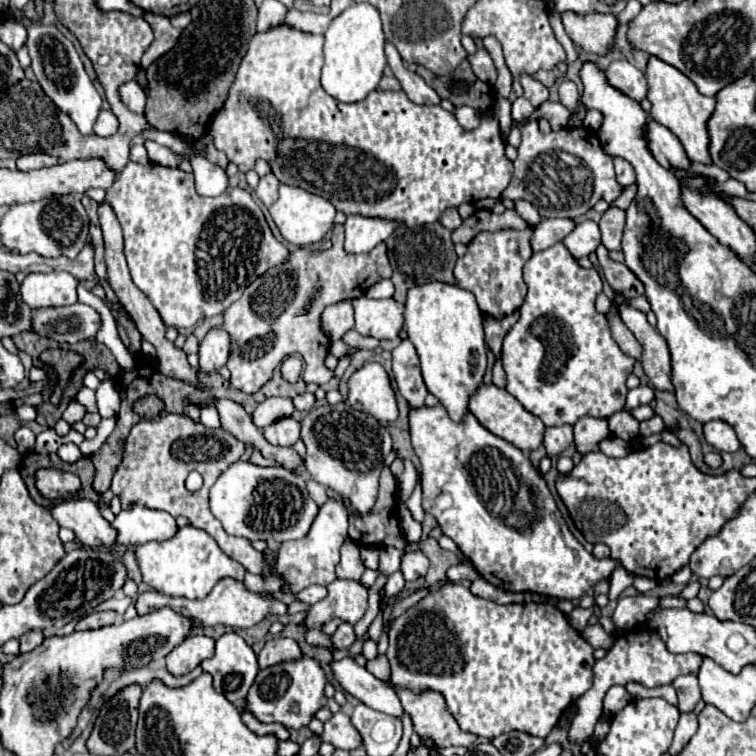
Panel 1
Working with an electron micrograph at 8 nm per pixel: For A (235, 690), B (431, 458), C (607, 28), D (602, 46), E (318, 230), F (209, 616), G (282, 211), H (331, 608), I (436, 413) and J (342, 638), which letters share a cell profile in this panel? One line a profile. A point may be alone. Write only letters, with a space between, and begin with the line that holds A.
A
B I
C D
E G
F
H
J

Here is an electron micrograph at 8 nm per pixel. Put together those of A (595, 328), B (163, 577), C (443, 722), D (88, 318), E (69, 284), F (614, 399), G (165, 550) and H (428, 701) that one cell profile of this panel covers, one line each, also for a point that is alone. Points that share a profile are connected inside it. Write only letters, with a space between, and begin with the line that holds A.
A F
B G
C H
D
E

